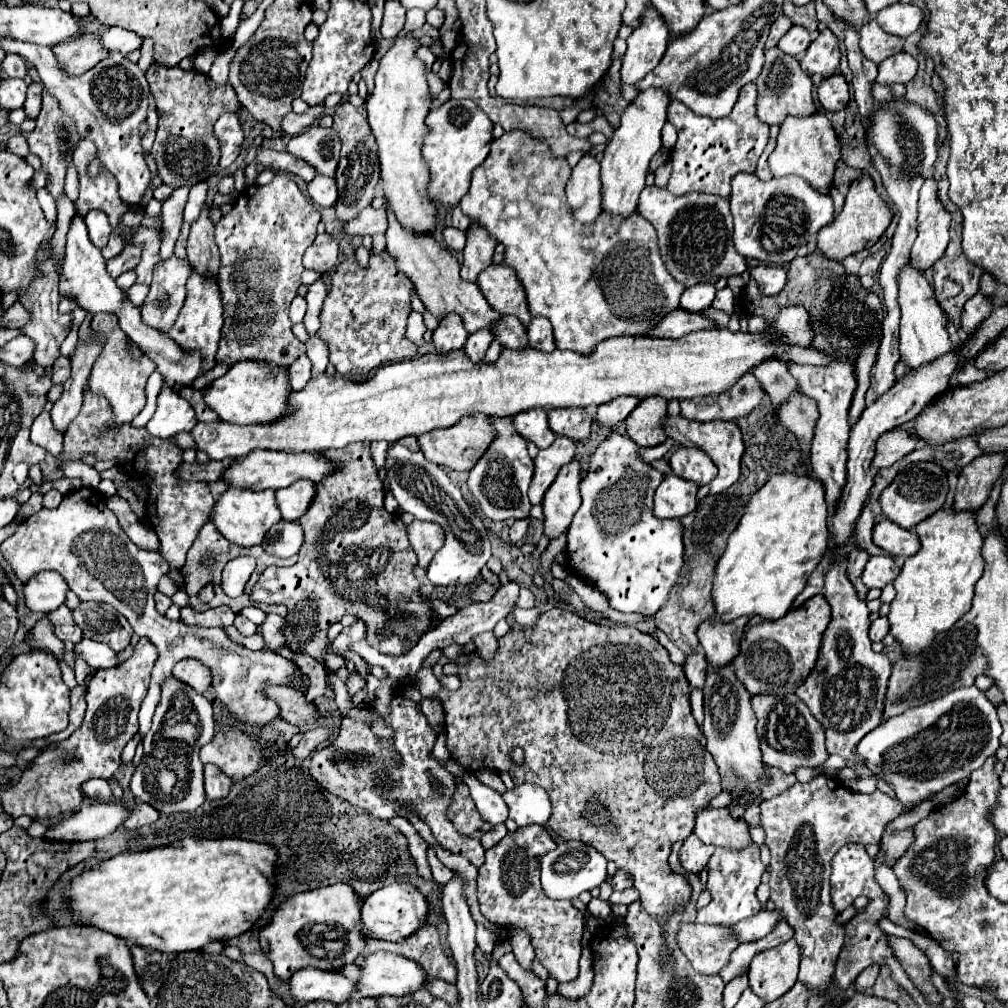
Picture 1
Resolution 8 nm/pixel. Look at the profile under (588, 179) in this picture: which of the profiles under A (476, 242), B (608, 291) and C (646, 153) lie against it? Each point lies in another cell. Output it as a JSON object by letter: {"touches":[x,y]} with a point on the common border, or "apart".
{"A":"apart","B":{"touches":[570,206]},"C":{"touches":[600,188]}}

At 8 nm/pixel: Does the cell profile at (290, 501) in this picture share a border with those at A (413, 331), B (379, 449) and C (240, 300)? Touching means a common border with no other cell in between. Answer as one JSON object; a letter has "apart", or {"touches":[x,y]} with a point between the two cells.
{"A":"apart","B":"apart","C":"apart"}

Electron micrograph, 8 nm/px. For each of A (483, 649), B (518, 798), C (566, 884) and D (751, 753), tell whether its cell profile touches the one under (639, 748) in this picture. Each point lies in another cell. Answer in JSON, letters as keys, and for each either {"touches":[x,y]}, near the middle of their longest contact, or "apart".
{"A":{"touches":[494,654]},"B":{"touches":[546,793]},"C":{"touches":[589,846]},"D":{"touches":[712,757]}}

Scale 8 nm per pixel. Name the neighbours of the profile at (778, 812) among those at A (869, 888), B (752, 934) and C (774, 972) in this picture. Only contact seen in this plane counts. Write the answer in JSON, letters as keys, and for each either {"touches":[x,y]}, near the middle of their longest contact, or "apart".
{"A":{"touches":[831,871]},"B":{"touches":[780,912]},"C":{"touches":[800,956]}}

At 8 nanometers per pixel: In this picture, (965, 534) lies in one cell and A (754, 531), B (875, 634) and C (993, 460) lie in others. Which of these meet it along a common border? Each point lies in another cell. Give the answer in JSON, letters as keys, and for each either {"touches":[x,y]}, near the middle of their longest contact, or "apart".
{"A":"apart","B":{"touches":[889,624]},"C":{"touches":[962,511]}}

